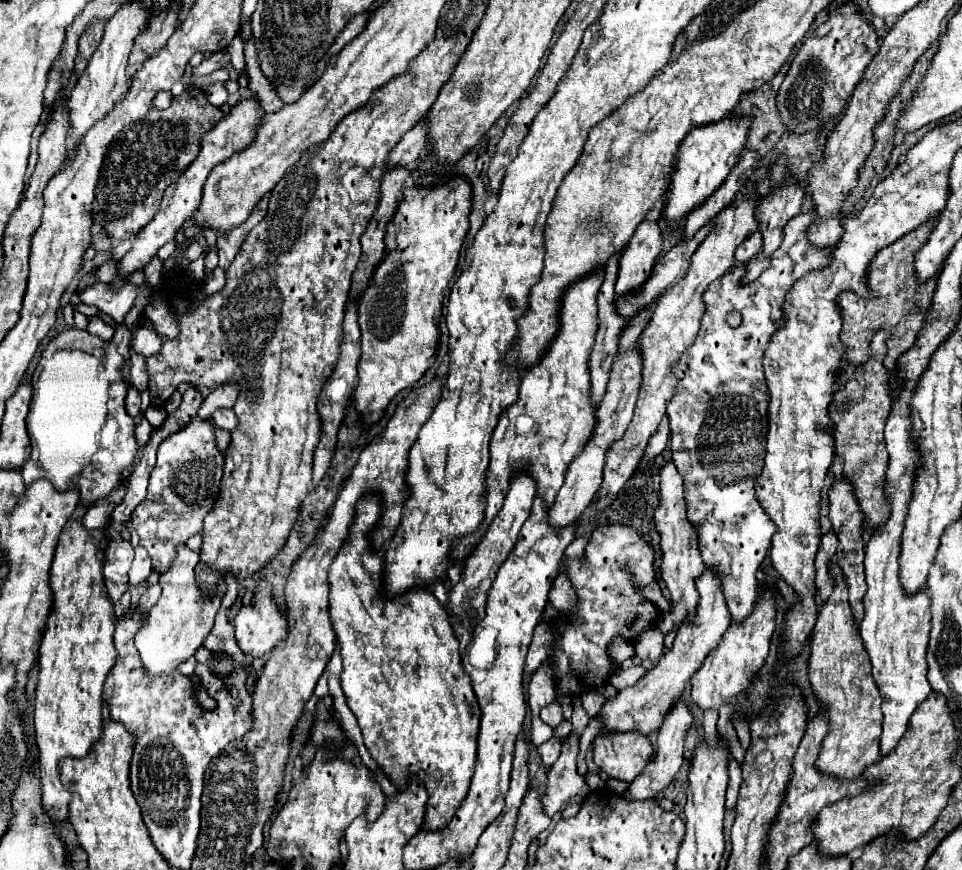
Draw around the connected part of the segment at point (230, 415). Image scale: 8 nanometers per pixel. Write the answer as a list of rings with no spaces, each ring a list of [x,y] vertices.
[[[216,410],[216,414],[212,414],[212,420],[214,420],[214,424],[216,426],[220,426],[220,428],[224,428],[224,430],[234,430],[234,426],[238,424],[238,418],[236,418],[236,414],[234,414],[234,410]]]

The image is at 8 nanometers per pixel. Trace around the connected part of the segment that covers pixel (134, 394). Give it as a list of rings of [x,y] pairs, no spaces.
[[[128,388],[128,396],[126,396],[126,412],[136,418],[140,414],[140,392],[136,388]]]

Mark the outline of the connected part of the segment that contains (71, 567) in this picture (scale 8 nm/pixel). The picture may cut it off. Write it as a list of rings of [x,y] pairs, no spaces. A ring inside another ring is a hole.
[[[72,520],[64,526],[56,554],[50,568],[50,588],[54,594],[54,602],[50,608],[50,616],[46,622],[46,630],[40,644],[40,678],[36,684],[36,710],[34,710],[34,722],[36,722],[36,742],[40,748],[38,768],[40,768],[40,784],[42,784],[42,806],[50,820],[56,824],[64,824],[70,818],[68,802],[72,800],[72,794],[62,786],[60,782],[60,762],[64,758],[82,758],[88,756],[92,746],[100,740],[100,734],[104,730],[102,724],[102,686],[106,682],[106,676],[114,664],[116,650],[112,642],[114,634],[114,606],[108,600],[102,566],[104,566],[104,548],[106,538],[102,530],[86,530],[80,520]],[[84,610],[106,610],[106,614],[84,614]]]

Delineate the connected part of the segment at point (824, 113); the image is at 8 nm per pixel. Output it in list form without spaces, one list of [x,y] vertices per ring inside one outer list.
[[[840,6],[830,12],[828,20],[816,26],[812,36],[808,36],[794,60],[790,62],[790,70],[778,90],[778,112],[784,126],[794,126],[794,134],[806,134],[816,130],[826,120],[838,116],[854,86],[860,82],[864,68],[876,56],[880,48],[880,36],[876,30],[858,14],[854,14],[854,6]]]

